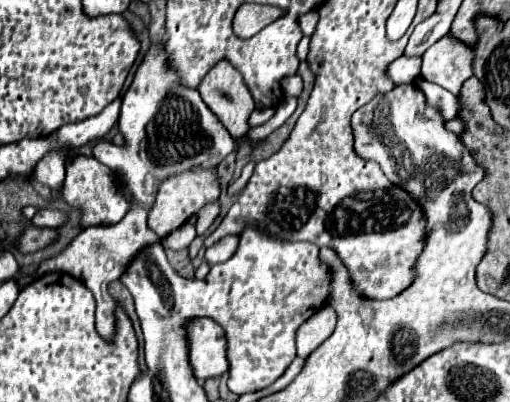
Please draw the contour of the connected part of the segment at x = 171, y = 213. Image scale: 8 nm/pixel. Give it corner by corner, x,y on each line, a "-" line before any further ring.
216,169
184,171
180,175
168,177
168,179
164,179
164,183
160,183
156,199
152,203
152,209
148,211
148,227
156,235
166,237
174,229
178,229
180,225
184,225
202,205
206,205
210,201
216,201
218,195
220,195
220,181
218,181

